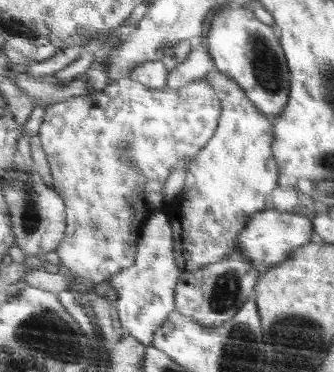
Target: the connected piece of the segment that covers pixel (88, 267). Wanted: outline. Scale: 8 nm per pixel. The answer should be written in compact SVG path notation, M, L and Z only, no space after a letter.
M130 76L121 80L109 82L107 87L101 91L93 91L87 95L65 100L46 107L44 120L39 128L38 136L49 163L53 177L53 189L57 190L64 198L66 204L66 233L65 239L61 241L55 253L59 256L62 270L77 280L89 283L101 283L105 280L113 280L113 277L124 269L134 264L137 255L138 236L141 232L141 224L145 223L153 213L161 207L163 199L163 188L175 167L183 164L184 161L193 161L198 152L201 151L213 139L217 131L218 120L221 119L222 102L214 87L203 78L197 78L191 83L185 84L176 90L165 87L164 89L151 89L146 85L132 80Z

